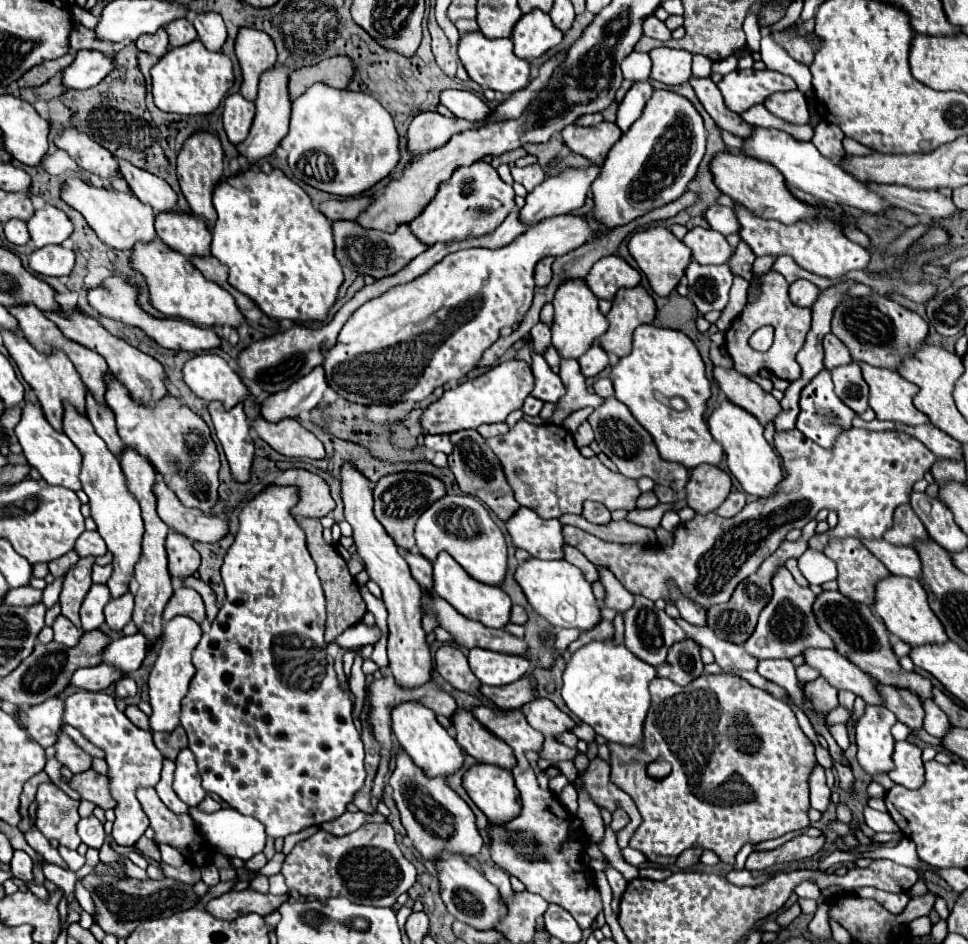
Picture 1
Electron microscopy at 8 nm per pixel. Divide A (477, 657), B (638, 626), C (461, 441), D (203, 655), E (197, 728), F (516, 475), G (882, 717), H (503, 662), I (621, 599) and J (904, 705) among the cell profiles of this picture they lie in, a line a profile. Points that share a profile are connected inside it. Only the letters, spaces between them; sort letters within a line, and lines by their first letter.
A H
B
C
D E
F
G
I
J

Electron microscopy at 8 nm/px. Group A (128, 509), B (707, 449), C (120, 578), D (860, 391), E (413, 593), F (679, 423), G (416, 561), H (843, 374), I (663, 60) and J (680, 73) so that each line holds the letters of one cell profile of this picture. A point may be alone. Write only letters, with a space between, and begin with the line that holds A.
A C
B F
D H
E
G
I J

